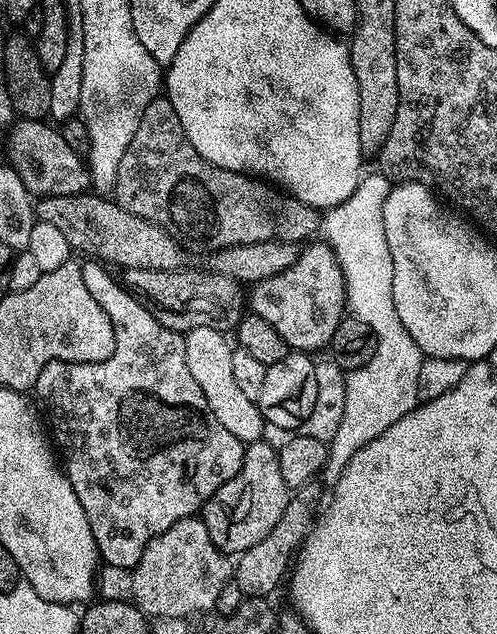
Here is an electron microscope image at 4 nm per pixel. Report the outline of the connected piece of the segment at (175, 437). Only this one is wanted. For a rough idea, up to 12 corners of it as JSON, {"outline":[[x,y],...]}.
{"outline":[[98,260],[104,362],[33,390],[100,559],[134,568],[243,466],[184,335]]}

